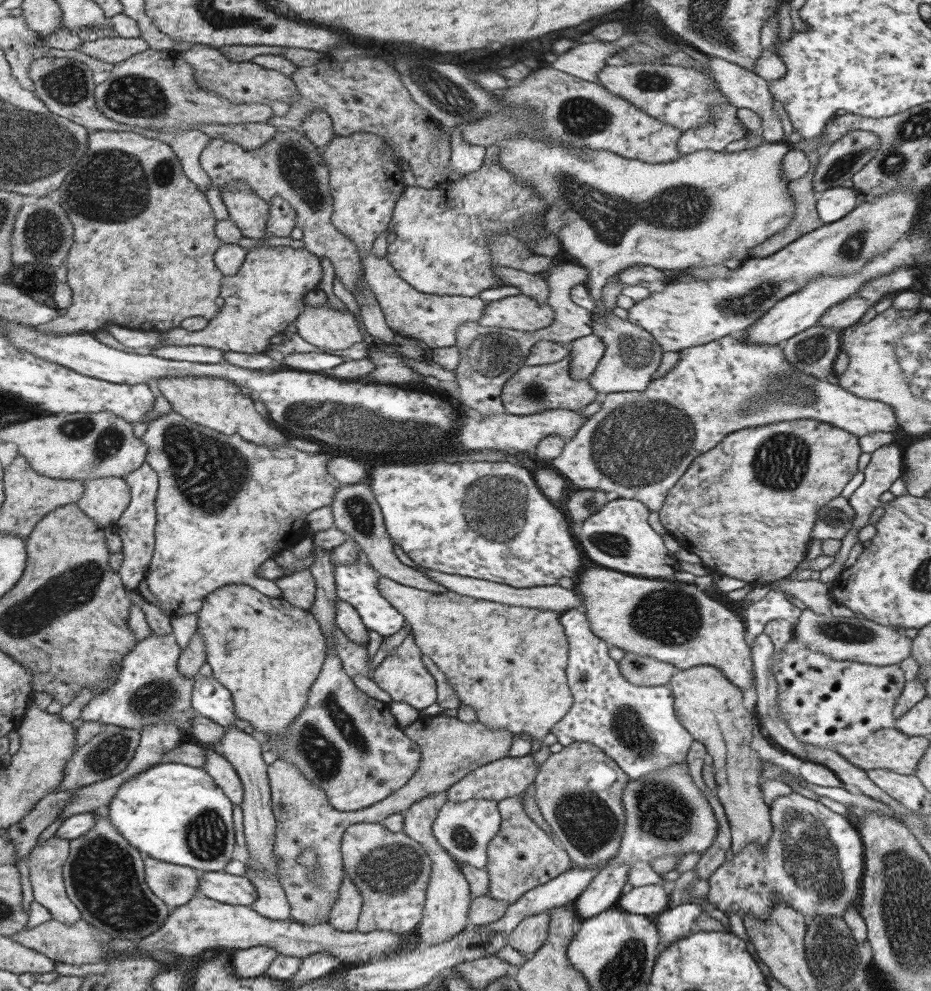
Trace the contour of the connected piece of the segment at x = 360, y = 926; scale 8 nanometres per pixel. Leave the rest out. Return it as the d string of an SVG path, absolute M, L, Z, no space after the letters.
M380 823L350 824L340 842L342 868L361 895L354 931L388 930L395 934L414 932L421 920L430 860L418 842L402 831L387 830Z

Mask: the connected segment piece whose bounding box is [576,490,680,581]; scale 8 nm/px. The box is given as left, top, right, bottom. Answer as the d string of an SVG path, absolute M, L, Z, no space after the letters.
M595 490L593 507L594 513L590 514L579 526L576 540L585 552L585 556L592 560L599 567L611 569L636 577L648 579L673 580L675 571L679 571L679 563L673 553L663 545L660 534L655 533L647 523L647 516L650 513L648 508L633 498L616 498L607 501L603 490Z

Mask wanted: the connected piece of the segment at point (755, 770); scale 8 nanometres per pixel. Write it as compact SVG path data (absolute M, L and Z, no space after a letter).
M709 665L678 670L668 680L673 695L676 721L691 735L693 741L705 746L706 756L714 771L717 798L725 811L730 830L733 855L752 842L764 846L772 833L768 806L763 804L759 776L760 759L749 750L752 738L752 714L743 707L741 690L731 684L723 673Z

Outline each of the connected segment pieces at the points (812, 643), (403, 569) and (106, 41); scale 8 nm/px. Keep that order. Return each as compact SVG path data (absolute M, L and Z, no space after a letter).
M804 607L793 621L792 634L813 652L820 652L833 660L851 660L873 666L897 665L908 656L911 648L910 638L905 637L901 630L889 629L861 616L816 615Z
M368 475L361 477L359 481L353 484L340 484L333 493L330 509L334 522L333 527L350 537L365 556L368 566L375 570L378 575L417 590L435 594L447 591L444 586L433 582L428 576L424 574L420 576L415 569L413 570L405 564L401 564L401 561L394 555L392 551L393 544L387 536L383 524L384 518L371 492Z
M109 36L84 41L78 47L78 50L89 57L93 57L93 59L115 64L139 54L139 52L143 52L147 48L147 43L141 37L121 38Z

